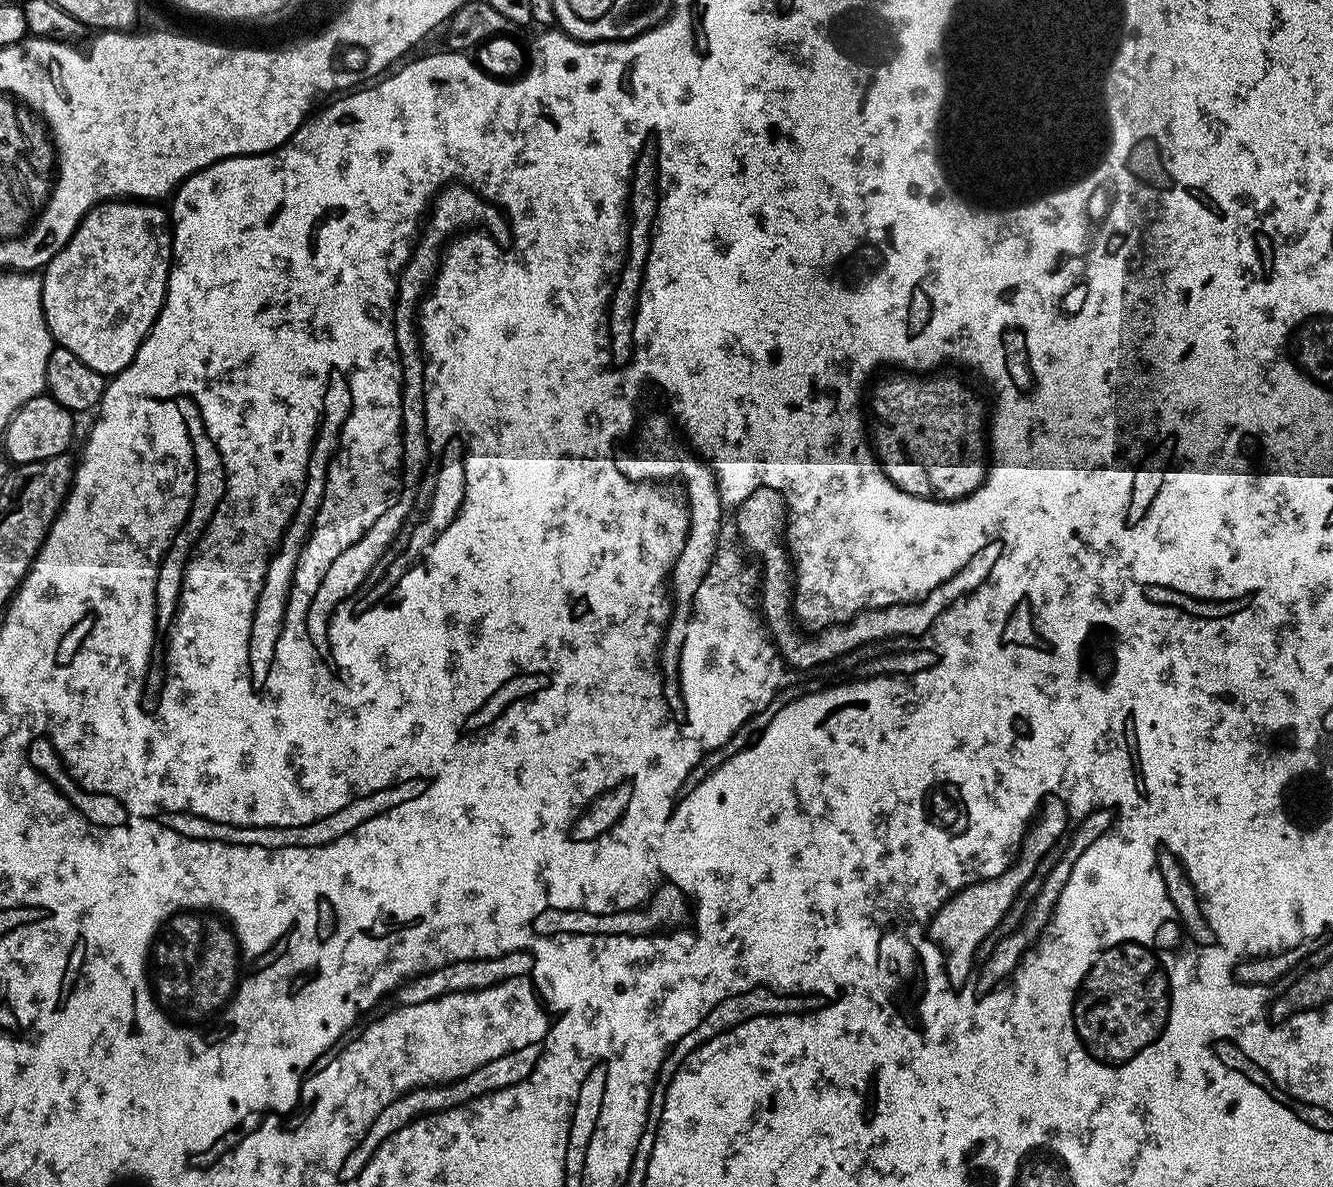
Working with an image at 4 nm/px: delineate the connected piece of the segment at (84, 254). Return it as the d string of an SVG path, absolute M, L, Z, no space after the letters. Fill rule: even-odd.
M131 198L95 204L42 272L42 310L53 341L70 350L70 354L78 354L86 366L98 370L105 378L115 376L134 358L164 307L171 260L170 220L165 209L163 212L155 203Z

